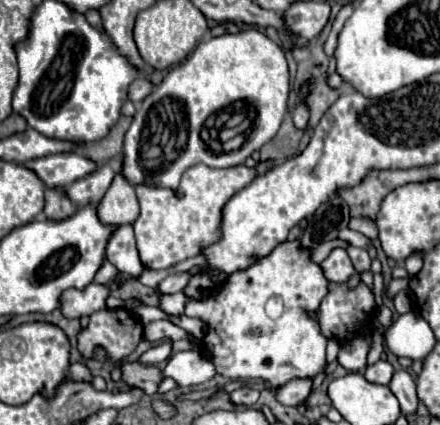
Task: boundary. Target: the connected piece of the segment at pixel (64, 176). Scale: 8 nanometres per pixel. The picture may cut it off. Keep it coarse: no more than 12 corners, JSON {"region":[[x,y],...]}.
{"region":[[77,152],[25,162],[49,188],[87,176],[97,162]]}

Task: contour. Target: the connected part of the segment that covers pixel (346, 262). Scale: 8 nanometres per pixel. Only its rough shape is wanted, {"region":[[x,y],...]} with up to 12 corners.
{"region":[[345,248],[321,262],[325,278],[347,282],[355,268]]}

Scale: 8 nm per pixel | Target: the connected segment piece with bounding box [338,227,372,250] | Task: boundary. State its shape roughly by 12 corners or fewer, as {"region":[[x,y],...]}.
{"region":[[348,227],[339,230],[338,237],[356,247],[368,250],[372,241]]}

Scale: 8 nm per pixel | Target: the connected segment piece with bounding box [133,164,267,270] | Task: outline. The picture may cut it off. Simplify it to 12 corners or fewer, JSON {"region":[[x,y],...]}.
{"region":[[189,168],[183,198],[135,190],[143,266],[217,242],[225,202],[265,170]]}

